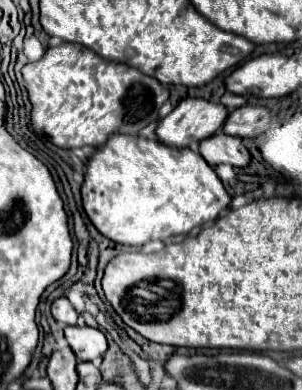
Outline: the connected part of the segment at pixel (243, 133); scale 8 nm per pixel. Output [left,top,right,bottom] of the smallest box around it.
[223,106,271,138]

